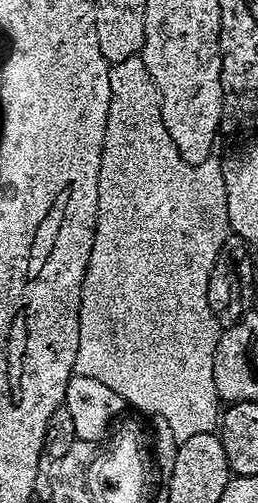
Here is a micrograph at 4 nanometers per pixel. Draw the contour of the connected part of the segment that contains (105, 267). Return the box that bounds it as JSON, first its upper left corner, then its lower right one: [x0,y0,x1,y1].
[74,56,231,441]

